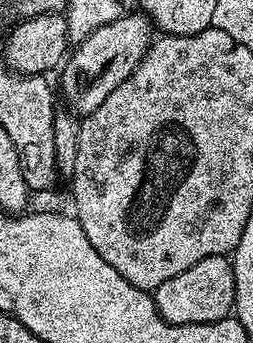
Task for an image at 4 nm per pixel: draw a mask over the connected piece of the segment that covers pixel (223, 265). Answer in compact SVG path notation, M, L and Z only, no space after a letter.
M226 255L207 256L207 260L199 260L199 264L191 264L191 268L187 268L187 272L179 272L179 276L171 276L171 280L159 284L159 288L152 291L153 303L157 306L158 312L163 316L163 320L167 320L171 324L211 324L218 322L224 318L230 317L235 310L235 272L233 271L232 261Z

